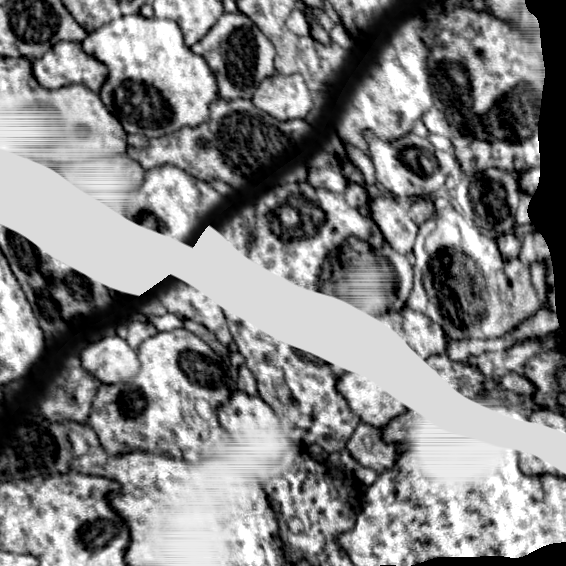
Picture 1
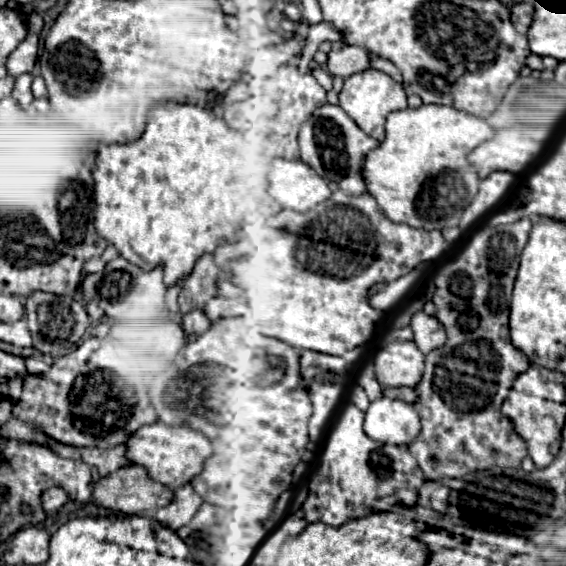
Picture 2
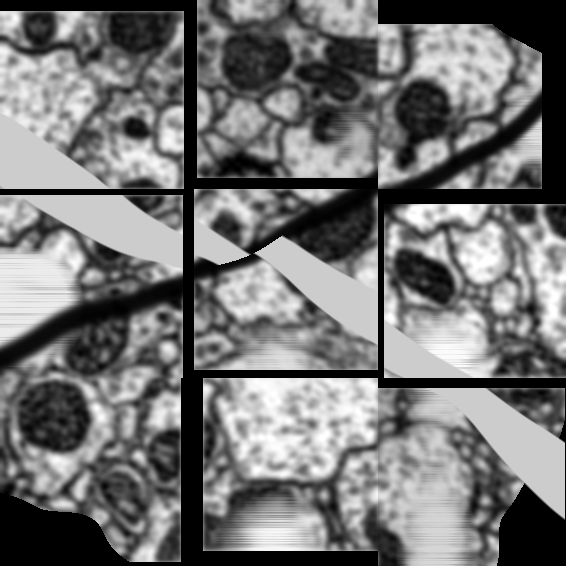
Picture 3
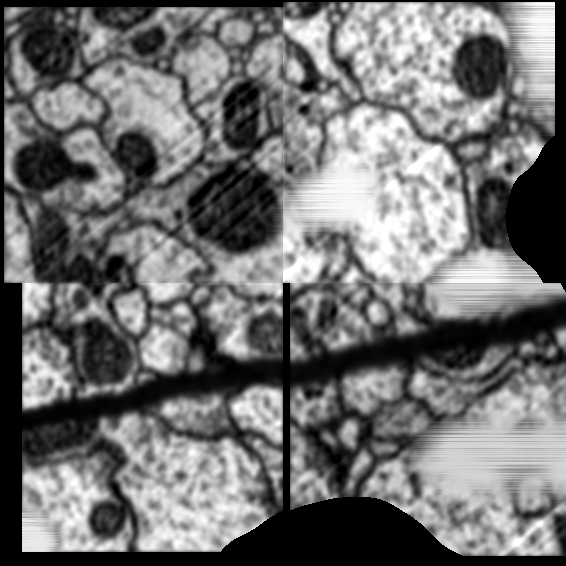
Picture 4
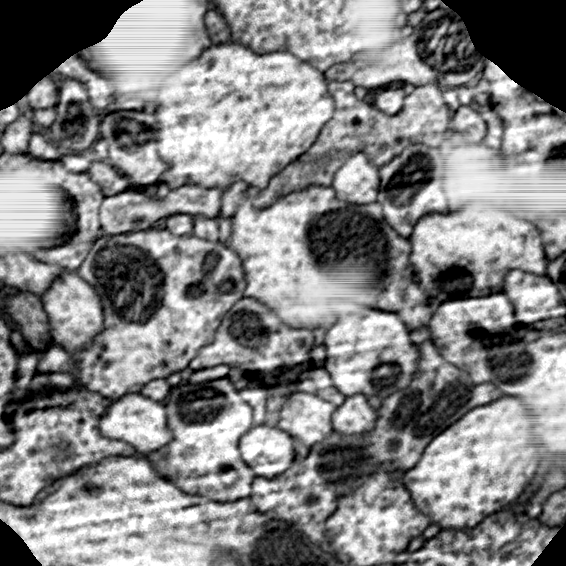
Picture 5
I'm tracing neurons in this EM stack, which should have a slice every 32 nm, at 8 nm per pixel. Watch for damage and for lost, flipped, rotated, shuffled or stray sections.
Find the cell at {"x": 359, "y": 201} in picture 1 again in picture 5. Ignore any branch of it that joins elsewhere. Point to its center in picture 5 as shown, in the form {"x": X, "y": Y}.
{"x": 180, "y": 226}

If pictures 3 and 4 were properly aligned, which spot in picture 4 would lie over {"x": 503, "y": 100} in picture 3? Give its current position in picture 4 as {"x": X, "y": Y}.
{"x": 14, "y": 95}

